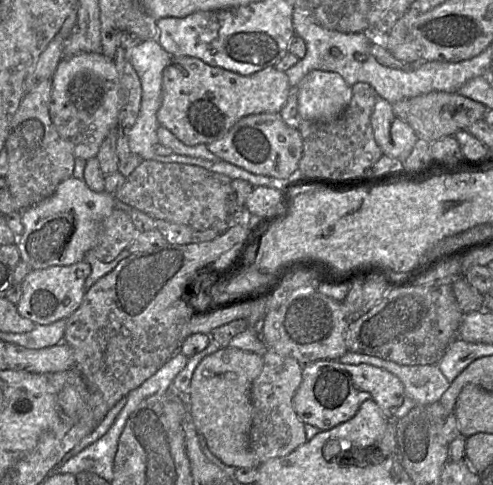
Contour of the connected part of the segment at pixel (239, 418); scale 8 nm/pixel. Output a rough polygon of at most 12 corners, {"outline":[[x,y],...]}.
{"outline":[[220,348],[196,367],[187,407],[209,450],[258,468],[251,387],[260,354]]}

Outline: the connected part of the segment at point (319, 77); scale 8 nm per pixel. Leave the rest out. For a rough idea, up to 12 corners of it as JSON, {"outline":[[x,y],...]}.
{"outline":[[335,72],[298,83],[303,121],[332,122],[352,98]]}

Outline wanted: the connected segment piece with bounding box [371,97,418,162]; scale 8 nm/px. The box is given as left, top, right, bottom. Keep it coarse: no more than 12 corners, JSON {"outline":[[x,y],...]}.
{"outline":[[378,97],[371,115],[376,143],[402,162],[418,138]]}

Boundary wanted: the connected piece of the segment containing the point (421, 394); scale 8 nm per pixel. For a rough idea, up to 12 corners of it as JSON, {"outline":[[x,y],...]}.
{"outline":[[349,351],[337,361],[365,363],[401,380],[416,405],[439,401],[450,385],[437,364],[402,365]]}

